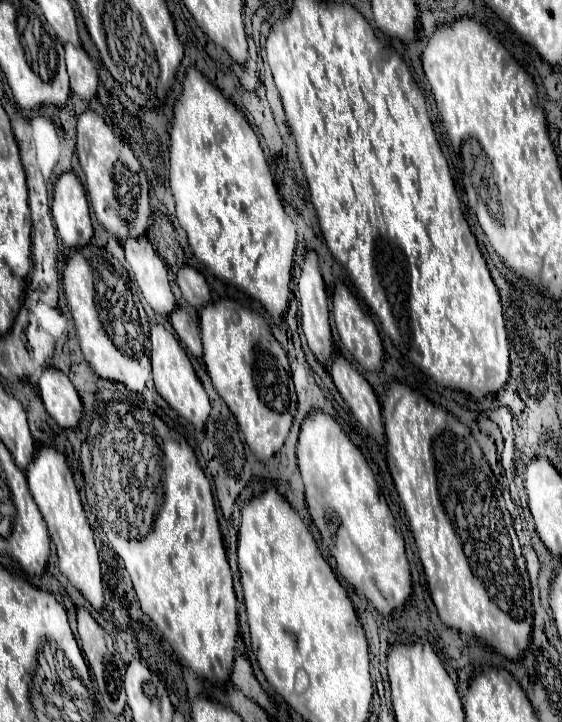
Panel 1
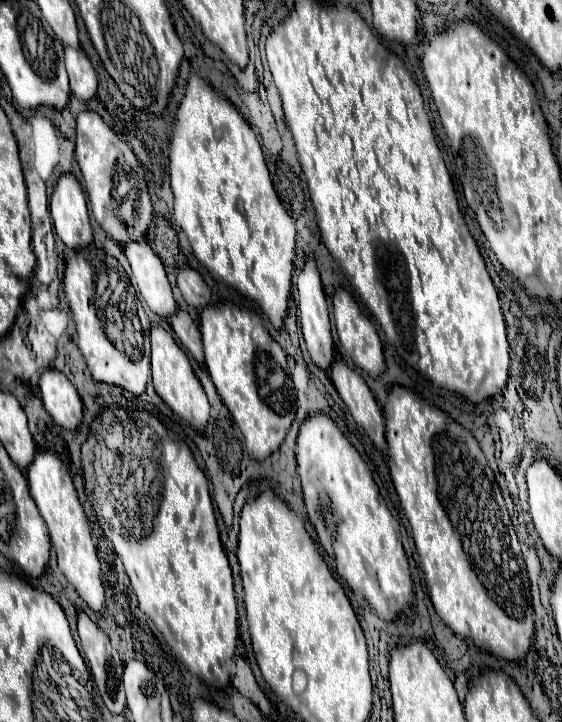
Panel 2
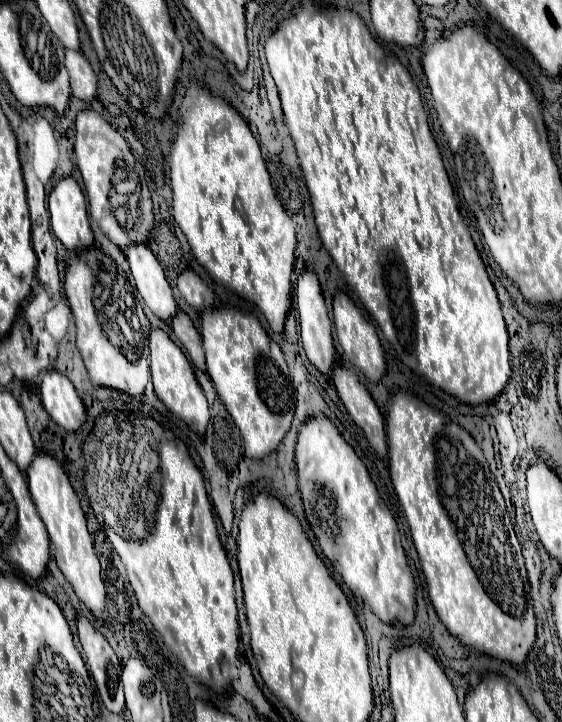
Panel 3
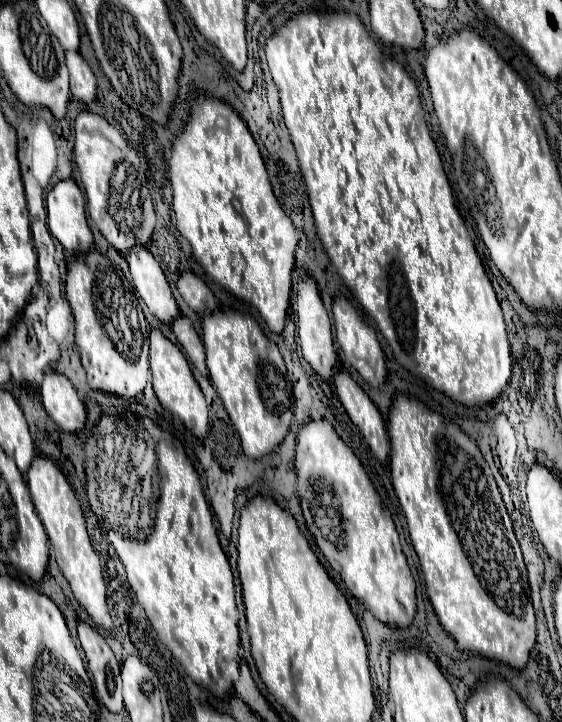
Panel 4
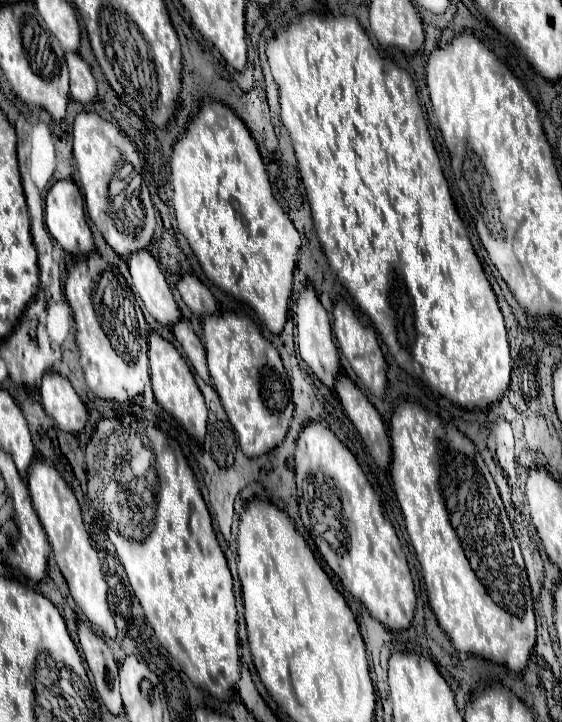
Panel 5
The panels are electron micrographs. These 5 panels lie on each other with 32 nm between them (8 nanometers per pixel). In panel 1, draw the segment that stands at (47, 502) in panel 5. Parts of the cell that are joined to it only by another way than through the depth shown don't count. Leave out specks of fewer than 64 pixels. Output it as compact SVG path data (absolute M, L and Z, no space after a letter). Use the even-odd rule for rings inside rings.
M46 446L38 448L32 462L26 468L26 478L30 484L30 492L34 496L34 502L38 504L42 518L48 524L50 538L56 544L60 572L68 578L72 586L76 586L76 590L90 602L90 606L100 612L104 604L104 588L102 588L98 548L94 544L92 528L86 520L78 490L74 486L72 472L66 466L64 456L56 452L54 448L46 448Z

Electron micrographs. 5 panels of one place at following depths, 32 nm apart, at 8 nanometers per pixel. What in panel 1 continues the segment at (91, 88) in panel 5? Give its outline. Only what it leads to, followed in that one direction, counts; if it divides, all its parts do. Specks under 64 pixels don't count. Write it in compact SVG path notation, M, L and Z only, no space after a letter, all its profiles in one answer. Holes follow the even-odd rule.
M66 44L66 68L70 74L70 88L72 94L76 94L82 100L90 100L96 94L98 88L98 74L84 52L84 48L74 48L72 44Z

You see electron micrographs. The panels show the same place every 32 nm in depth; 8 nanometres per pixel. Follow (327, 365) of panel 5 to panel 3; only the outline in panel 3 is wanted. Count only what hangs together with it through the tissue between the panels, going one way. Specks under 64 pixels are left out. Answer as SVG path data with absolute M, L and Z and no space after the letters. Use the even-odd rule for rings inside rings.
M306 270L296 282L296 312L298 312L298 322L300 322L300 340L302 340L302 348L306 352L306 358L324 376L330 376L332 368L336 364L336 350L334 350L334 340L330 334L328 310L326 310L324 298L322 298L322 292L320 292L318 278L312 270Z

